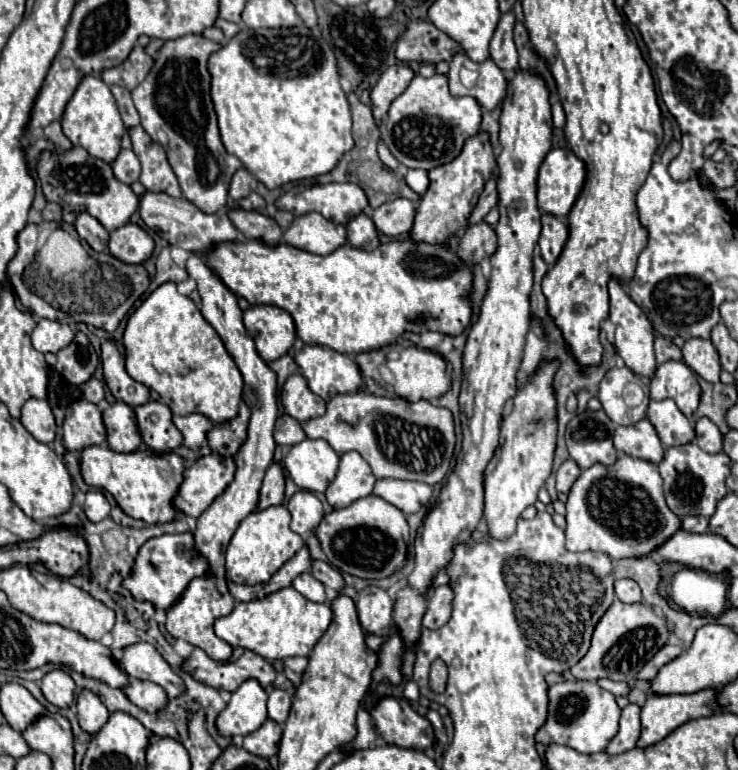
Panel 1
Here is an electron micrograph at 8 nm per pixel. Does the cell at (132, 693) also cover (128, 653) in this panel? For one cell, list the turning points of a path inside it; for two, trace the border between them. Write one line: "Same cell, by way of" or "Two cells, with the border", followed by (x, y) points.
Two cells, with the border (129, 678), (152, 681), (152, 683), (160, 685), (160, 687), (162, 687), (162, 689), (166, 691), (167, 696), (169, 698)

